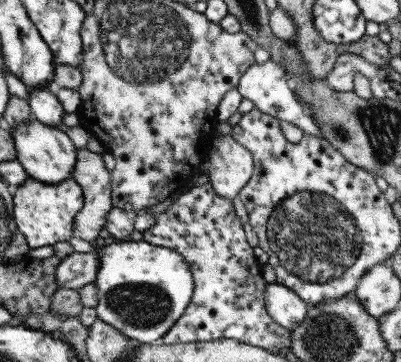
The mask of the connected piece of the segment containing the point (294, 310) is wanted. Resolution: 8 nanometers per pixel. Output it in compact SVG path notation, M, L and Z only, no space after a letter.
M273 282L265 285L263 295L264 309L276 325L292 330L301 324L308 305L295 293Z

